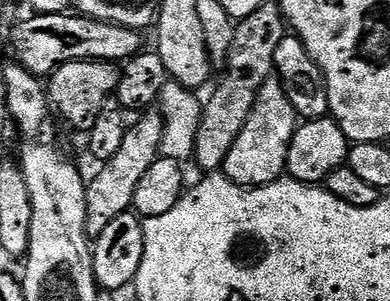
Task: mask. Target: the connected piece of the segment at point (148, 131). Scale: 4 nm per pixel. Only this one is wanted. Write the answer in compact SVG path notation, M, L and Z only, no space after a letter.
M149 110L139 117L140 120L129 123L126 138L122 138L122 147L114 158L103 161L99 165L100 173L93 180L87 181L86 190L86 230L89 237L95 238L118 218L118 214L129 211L132 208L134 190L138 190L138 182L154 166L156 160L161 159L162 134L164 133L164 119L160 117L159 111Z

